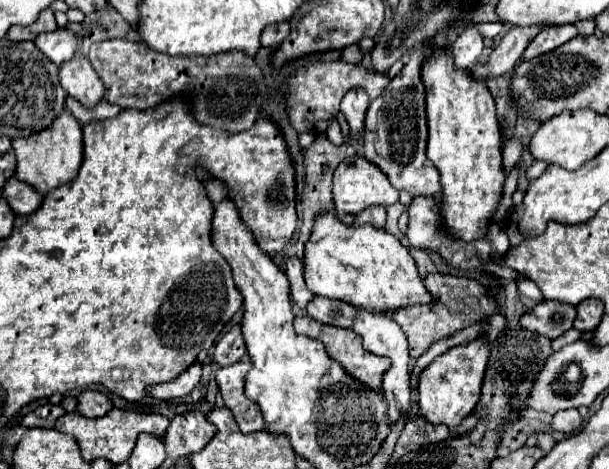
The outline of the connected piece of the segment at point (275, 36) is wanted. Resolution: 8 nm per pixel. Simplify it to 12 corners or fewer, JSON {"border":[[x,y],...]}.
{"border":[[288,23],[268,25],[262,47],[278,47],[290,33]]}

